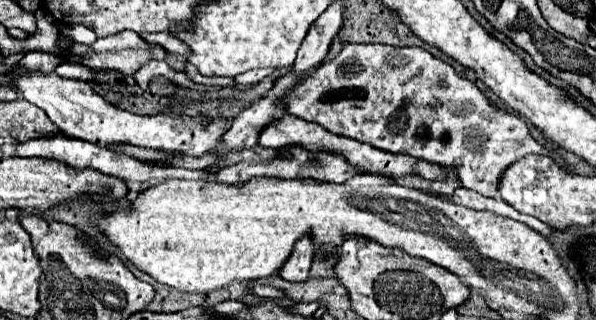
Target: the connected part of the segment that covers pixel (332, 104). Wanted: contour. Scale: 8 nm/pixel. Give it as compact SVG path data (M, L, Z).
M347 44L337 58L321 64L299 86L285 94L283 102L287 114L315 122L331 134L353 138L391 154L407 154L419 160L455 168L465 188L475 190L487 198L497 196L499 180L503 178L505 170L527 154L553 156L555 162L569 174L577 174L567 166L563 156L539 144L529 134L525 120L513 112L493 106L471 80L457 76L457 72L447 62L415 46L393 48L387 44Z

